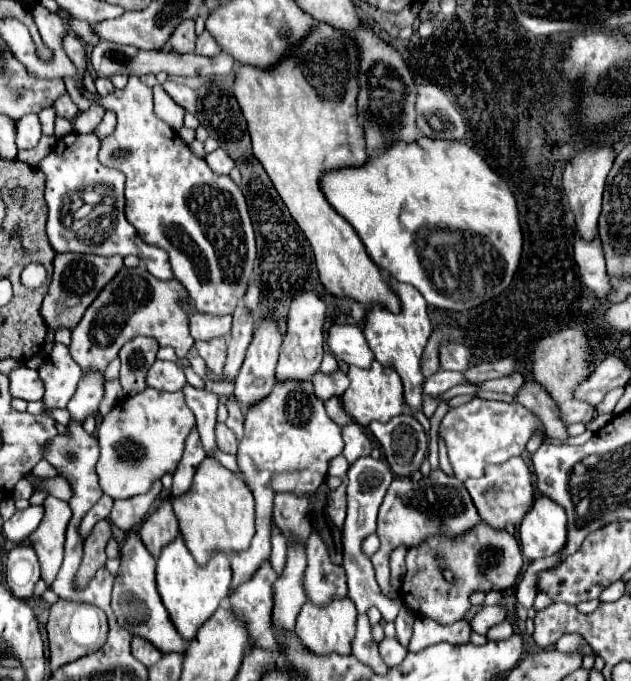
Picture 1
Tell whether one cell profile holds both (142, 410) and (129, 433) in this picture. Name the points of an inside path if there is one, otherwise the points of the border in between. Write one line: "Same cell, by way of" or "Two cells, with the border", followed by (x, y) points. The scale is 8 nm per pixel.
Same cell, by way of (140, 422)

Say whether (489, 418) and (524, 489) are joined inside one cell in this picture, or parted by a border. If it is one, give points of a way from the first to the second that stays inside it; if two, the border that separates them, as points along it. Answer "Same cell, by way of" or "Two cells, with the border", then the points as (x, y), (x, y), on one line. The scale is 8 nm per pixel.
Two cells, with the border (464, 482), (469, 478), (481, 477), (487, 466), (493, 464), (501, 465), (508, 461), (508, 459), (524, 455)

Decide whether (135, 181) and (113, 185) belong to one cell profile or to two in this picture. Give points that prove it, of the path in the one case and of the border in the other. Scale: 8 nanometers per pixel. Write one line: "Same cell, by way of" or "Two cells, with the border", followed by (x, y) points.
Two cells, with the border (100, 148), (97, 156), (98, 161), (102, 165), (105, 165), (106, 167), (112, 169), (117, 169), (125, 175), (125, 214), (127, 222), (130, 223)

